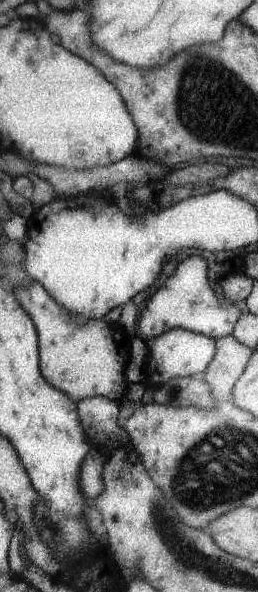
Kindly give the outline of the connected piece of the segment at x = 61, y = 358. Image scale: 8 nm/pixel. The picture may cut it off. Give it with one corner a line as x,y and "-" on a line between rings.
30,280
27,289
16,287
16,297
36,326
37,362
43,379
74,402
89,396
103,396
119,404
130,388
124,376
130,337
118,325
111,327
102,319
70,314
57,305
37,281

